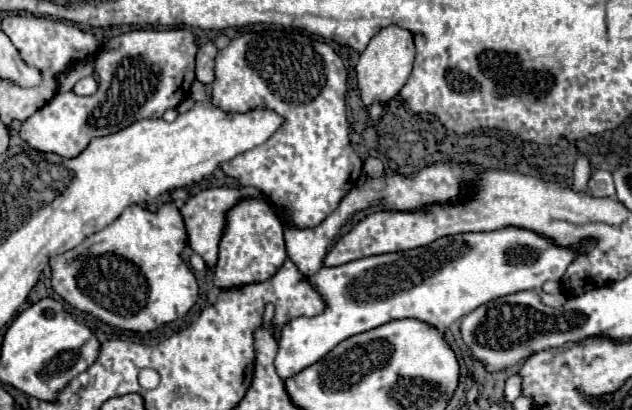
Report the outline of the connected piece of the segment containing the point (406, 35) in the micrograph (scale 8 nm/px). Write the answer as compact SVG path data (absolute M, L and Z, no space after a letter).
M392 24L388 28L382 28L380 32L376 32L376 36L366 46L366 50L360 54L360 60L358 60L358 66L356 66L362 102L366 106L370 106L376 100L380 100L382 104L392 100L400 92L400 88L406 84L406 80L412 72L414 54L416 54L414 36L406 28L400 28L400 26Z

